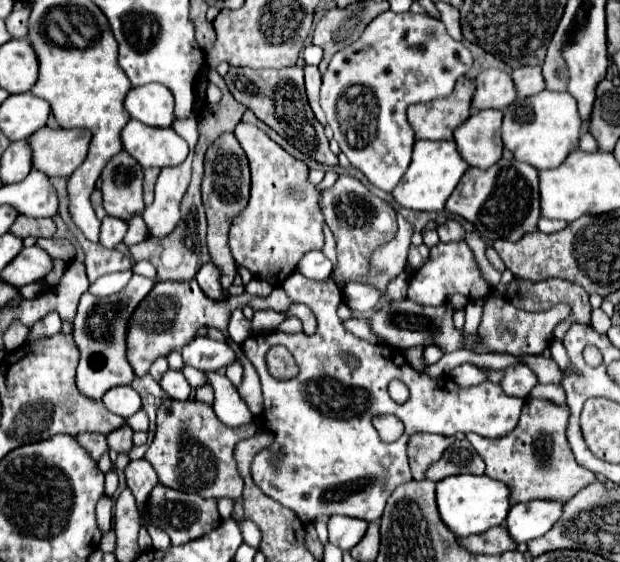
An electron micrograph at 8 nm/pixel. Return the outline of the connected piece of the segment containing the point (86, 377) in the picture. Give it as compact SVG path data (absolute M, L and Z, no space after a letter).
M134 274L132 280L122 288L118 294L98 298L86 292L78 304L78 314L74 318L74 340L80 348L80 364L78 364L78 388L86 392L90 398L102 398L106 390L114 386L130 384L136 374L126 358L126 334L128 334L128 320L138 308L138 304L148 296L154 282L150 278Z

